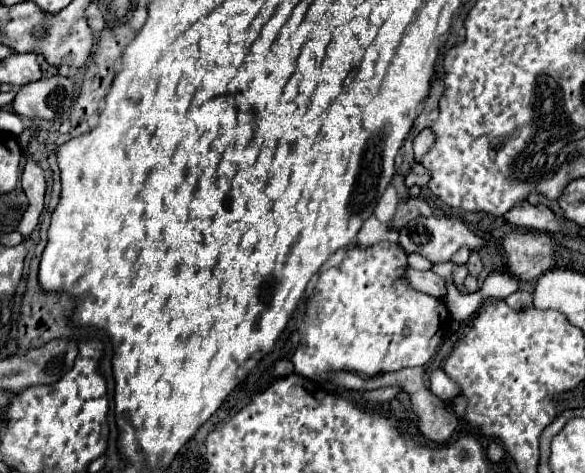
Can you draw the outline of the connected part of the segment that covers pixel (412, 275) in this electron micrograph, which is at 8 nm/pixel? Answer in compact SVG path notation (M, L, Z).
M405 267L403 269L403 279L415 291L423 291L423 293L439 297L439 299L443 299L447 295L445 281L437 273L433 273L433 271L417 271L417 269Z

